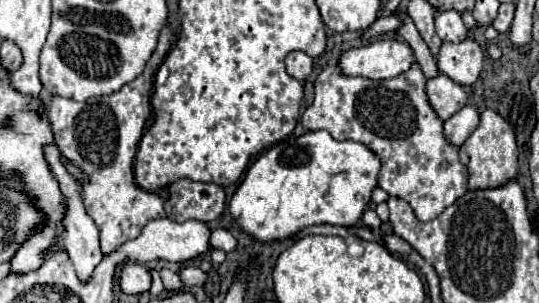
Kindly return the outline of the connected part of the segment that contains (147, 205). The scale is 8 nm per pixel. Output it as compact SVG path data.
M166 25L160 33L156 51L146 63L144 73L122 85L120 91L104 97L92 97L82 103L54 95L54 101L50 101L48 107L50 127L54 125L54 139L62 155L86 175L86 181L82 183L82 197L88 215L100 229L100 245L104 255L116 251L122 243L136 239L150 219L160 219L166 215L162 197L158 193L144 191L134 183L132 163L144 133L146 119L150 117L150 91L154 75L170 51L170 45L172 33Z

